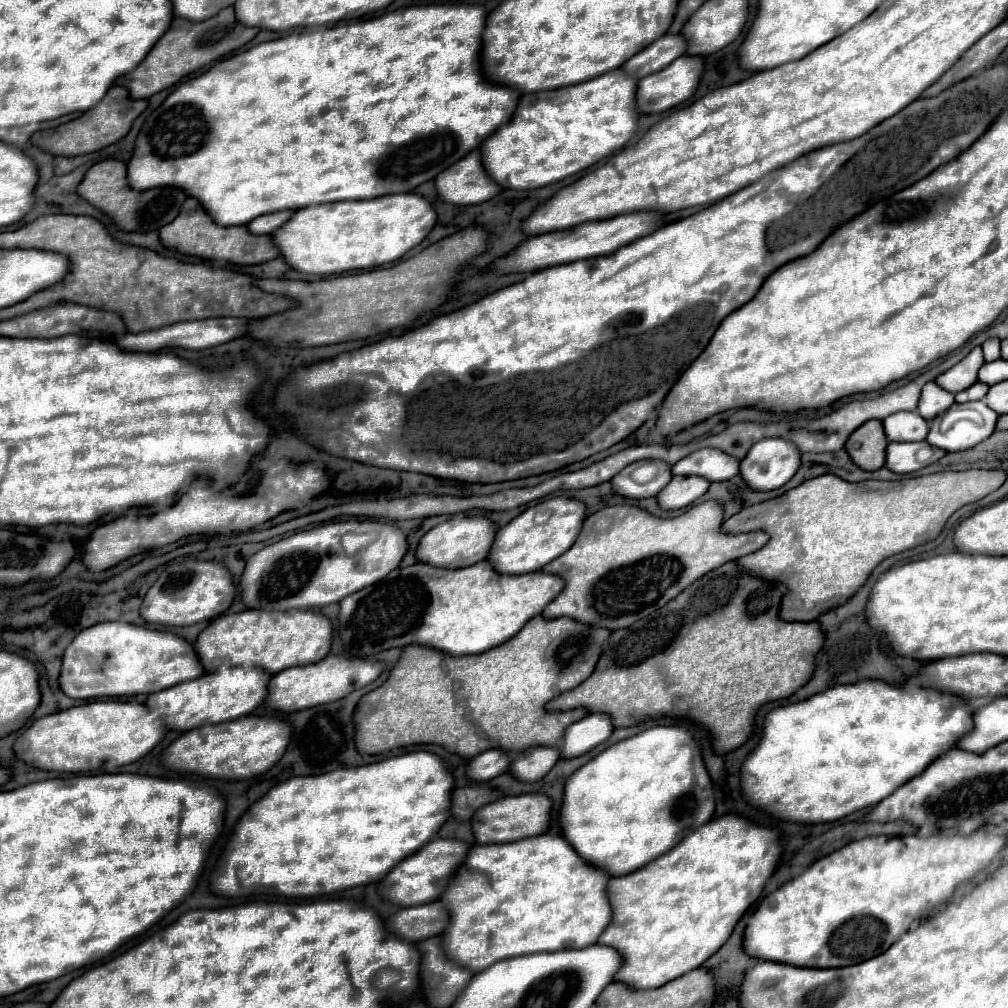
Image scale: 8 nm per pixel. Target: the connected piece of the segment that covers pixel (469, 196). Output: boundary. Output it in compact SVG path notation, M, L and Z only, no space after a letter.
M480 150L468 152L462 160L448 166L438 176L438 194L444 202L456 204L456 206L470 206L480 204L492 198L500 188L486 176L482 162L480 162Z

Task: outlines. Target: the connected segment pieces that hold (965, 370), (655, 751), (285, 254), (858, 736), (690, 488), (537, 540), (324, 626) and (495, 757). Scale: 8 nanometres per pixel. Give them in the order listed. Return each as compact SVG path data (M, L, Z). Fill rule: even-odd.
M976 346L964 360L960 360L956 366L952 366L950 370L946 370L944 374L940 374L936 378L936 384L946 388L952 394L962 392L964 388L970 388L970 384L976 382L976 374L978 368L984 364L984 356L982 356L982 348Z
M656 726L612 744L578 768L566 780L558 822L564 840L586 864L610 876L626 876L672 850L686 832L706 824L712 814L714 790L694 736L684 726Z
M414 192L388 194L372 200L332 202L296 210L286 224L272 232L272 242L290 268L326 276L394 262L420 244L434 224L436 212L424 196Z
M862 680L858 684L838 684L802 702L774 708L762 724L762 738L746 756L740 768L742 798L784 822L818 824L834 822L862 808L874 806L890 796L906 780L922 774L926 764L942 752L954 748L958 738L970 732L972 708L960 696L930 692L930 688L890 686L880 680Z
M674 476L670 484L666 484L666 488L662 488L662 492L656 496L656 500L664 510L680 510L698 500L708 490L708 486L710 486L708 480L696 476L690 478Z
M566 496L544 500L524 510L520 516L516 516L512 522L508 522L504 528L496 532L486 560L492 564L492 568L498 574L536 572L542 566L546 566L550 560L560 556L562 552L566 552L570 544L574 544L574 540L578 538L578 532L582 530L584 518L586 518L586 506L578 500L572 500Z
M254 612L224 614L212 620L196 638L194 650L204 672L216 672L218 666L256 664L268 674L278 674L292 666L306 666L322 660L332 644L332 624L326 616L306 612Z
M486 750L470 760L466 768L466 776L474 782L488 782L506 772L510 766L510 756L498 750Z

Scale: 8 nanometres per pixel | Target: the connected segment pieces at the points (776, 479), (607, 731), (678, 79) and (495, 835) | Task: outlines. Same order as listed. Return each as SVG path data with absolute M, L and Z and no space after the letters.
M764 438L756 442L740 462L740 476L760 492L784 486L798 470L800 454L792 442L782 438Z
M588 714L586 718L570 724L564 732L564 742L560 746L562 758L576 758L590 752L594 746L602 744L612 734L612 722L606 714Z
M680 56L664 70L638 82L636 106L644 114L660 114L686 102L698 88L704 62L698 56Z
M522 794L522 796L502 796L472 816L472 832L476 838L476 844L494 844L494 842L510 842L510 840L522 840L530 836L538 836L546 832L548 816L550 812L550 798L544 794Z

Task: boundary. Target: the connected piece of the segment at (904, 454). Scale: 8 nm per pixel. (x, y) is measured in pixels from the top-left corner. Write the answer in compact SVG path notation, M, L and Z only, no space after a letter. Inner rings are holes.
M890 442L886 448L886 468L896 474L910 474L938 462L946 452L922 442Z

